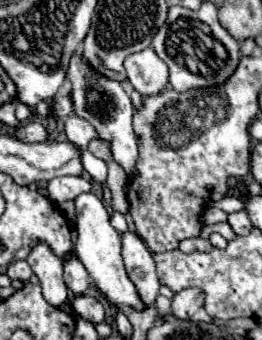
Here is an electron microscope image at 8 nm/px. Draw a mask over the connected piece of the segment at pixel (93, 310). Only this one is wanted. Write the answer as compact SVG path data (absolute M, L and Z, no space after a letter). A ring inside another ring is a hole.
M78 295L72 303L72 309L76 315L84 317L86 321L92 321L92 323L100 323L104 319L104 307L94 299L94 297L88 297L88 295Z

